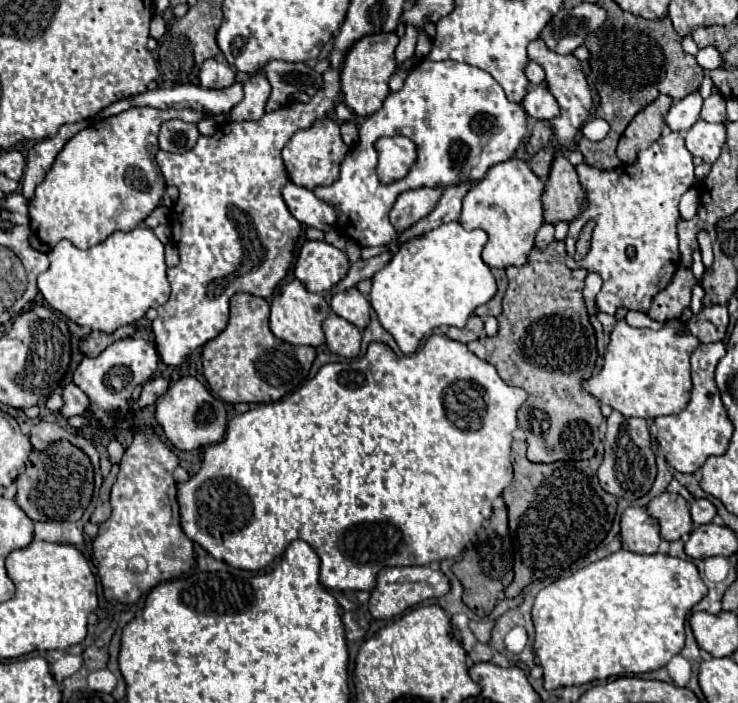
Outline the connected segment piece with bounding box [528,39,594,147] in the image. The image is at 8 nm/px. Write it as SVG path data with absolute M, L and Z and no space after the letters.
M542 39L532 41L528 45L528 57L530 57L530 61L538 63L546 71L548 89L556 97L556 101L558 101L558 105L562 109L562 115L556 117L554 121L550 121L550 125L556 131L558 143L562 143L562 147L570 147L574 143L576 133L588 121L590 111L592 111L592 101L594 101L592 99L592 89L588 85L588 79L586 79L584 71L582 71L582 65L574 55L558 55L554 51L550 51Z

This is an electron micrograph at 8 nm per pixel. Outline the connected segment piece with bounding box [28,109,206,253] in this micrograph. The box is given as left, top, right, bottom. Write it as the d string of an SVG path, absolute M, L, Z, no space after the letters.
M128 109L126 113L118 113L118 115L114 115L114 117L108 117L106 121L92 123L92 125L86 127L82 133L76 133L76 135L64 145L64 149L58 153L58 157L54 159L50 171L46 173L46 179L36 187L34 197L28 201L30 229L32 229L32 233L30 233L30 247L34 247L36 251L42 251L42 253L48 253L58 241L66 239L66 241L70 241L72 245L76 245L78 249L88 249L88 247L104 241L104 239L106 239L110 233L114 233L114 231L130 231L130 229L138 227L138 225L160 205L160 199L162 199L164 189L166 189L164 177L162 177L162 173L160 173L158 165L156 165L156 153L158 153L158 149L160 149L160 147L158 147L158 131L160 131L160 125L162 125L164 121L168 121L168 119L182 119L182 121L198 123L198 121L202 121L204 117L206 117L204 113L198 113L198 111L194 111L194 109L180 109L180 111L168 109L168 111L164 111L164 113L162 113L160 109Z

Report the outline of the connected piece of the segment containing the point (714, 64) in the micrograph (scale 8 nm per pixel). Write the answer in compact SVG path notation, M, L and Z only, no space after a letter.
M704 47L696 53L696 61L702 69L718 69L722 63L722 57L714 47Z

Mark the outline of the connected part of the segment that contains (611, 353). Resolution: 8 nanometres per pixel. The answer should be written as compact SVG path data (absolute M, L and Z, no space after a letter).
M620 319L610 335L610 345L606 347L602 371L596 377L590 377L584 383L584 389L592 393L600 403L606 403L612 409L618 409L626 417L656 419L660 415L680 413L690 401L690 391L692 391L690 355L696 351L698 345L700 345L698 337L692 335L680 319L666 321L660 329L636 329L636 327L630 327L624 319Z

